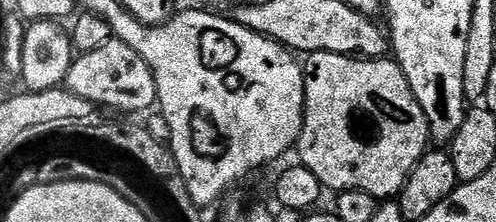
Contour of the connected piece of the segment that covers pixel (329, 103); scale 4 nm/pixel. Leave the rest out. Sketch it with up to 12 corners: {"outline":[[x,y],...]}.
{"outline":[[309,53],[299,164],[392,199],[429,152],[392,59]]}

